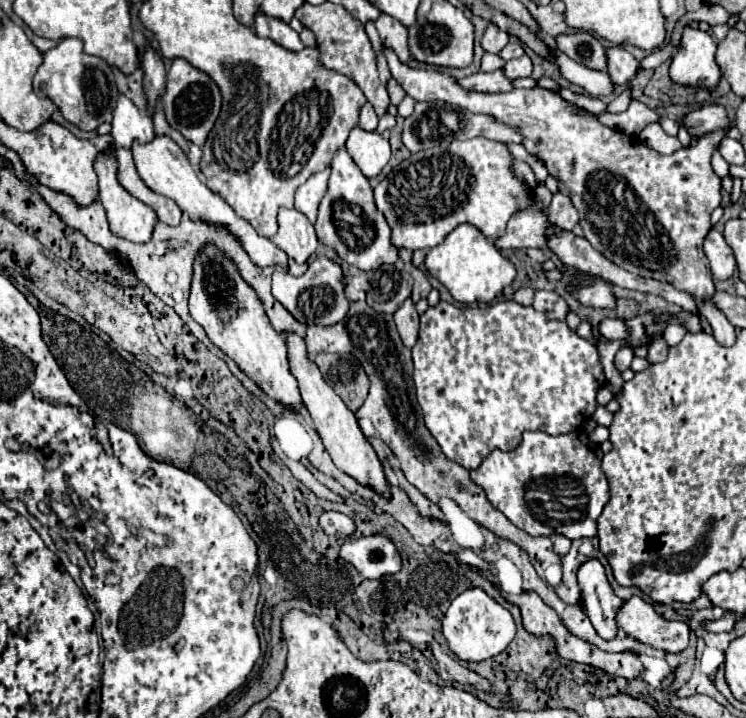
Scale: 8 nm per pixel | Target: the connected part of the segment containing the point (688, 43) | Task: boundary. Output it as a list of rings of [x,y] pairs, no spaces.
[[[685,28],[679,52],[671,60],[669,78],[689,88],[717,88],[721,70],[715,62],[717,42],[707,32]]]

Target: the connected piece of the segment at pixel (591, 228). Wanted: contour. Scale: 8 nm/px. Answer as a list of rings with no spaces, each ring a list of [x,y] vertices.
[[[385,48],[385,58],[389,62],[391,76],[403,86],[403,90],[413,100],[439,100],[447,104],[455,104],[459,108],[471,110],[475,114],[489,114],[497,122],[513,126],[523,136],[523,146],[529,154],[537,156],[549,176],[559,182],[559,190],[569,194],[573,206],[579,212],[579,224],[585,232],[589,244],[599,250],[607,260],[617,264],[619,268],[639,274],[643,278],[655,278],[661,282],[671,282],[677,290],[693,294],[697,300],[707,300],[713,296],[715,286],[709,270],[709,262],[703,254],[703,240],[711,230],[709,216],[721,202],[721,178],[711,168],[711,154],[723,140],[729,128],[713,130],[705,134],[695,148],[681,148],[671,156],[663,156],[653,148],[645,146],[637,136],[627,136],[619,130],[603,126],[595,114],[585,112],[579,114],[577,106],[565,100],[559,92],[547,88],[517,88],[507,94],[479,94],[463,90],[453,76],[441,74],[437,70],[411,68],[395,56],[393,50]]]

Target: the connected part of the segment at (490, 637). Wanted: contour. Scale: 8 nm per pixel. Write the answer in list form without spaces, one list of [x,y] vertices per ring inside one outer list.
[[[471,588],[465,594],[459,594],[449,610],[445,612],[442,633],[447,639],[450,650],[467,662],[479,662],[501,653],[515,636],[515,620],[507,608],[491,600],[481,588]]]

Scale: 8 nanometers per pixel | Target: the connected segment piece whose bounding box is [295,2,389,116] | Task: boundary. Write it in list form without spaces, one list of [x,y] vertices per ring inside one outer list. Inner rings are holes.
[[[323,2],[319,6],[303,4],[295,10],[295,18],[309,28],[315,34],[317,50],[319,50],[319,62],[327,66],[327,70],[335,70],[347,78],[351,78],[365,94],[367,102],[375,108],[377,116],[383,116],[389,108],[389,96],[385,86],[379,82],[377,66],[375,66],[375,52],[371,48],[371,42],[363,30],[363,22],[359,22],[355,16],[351,16],[343,6],[337,6],[333,2]]]

